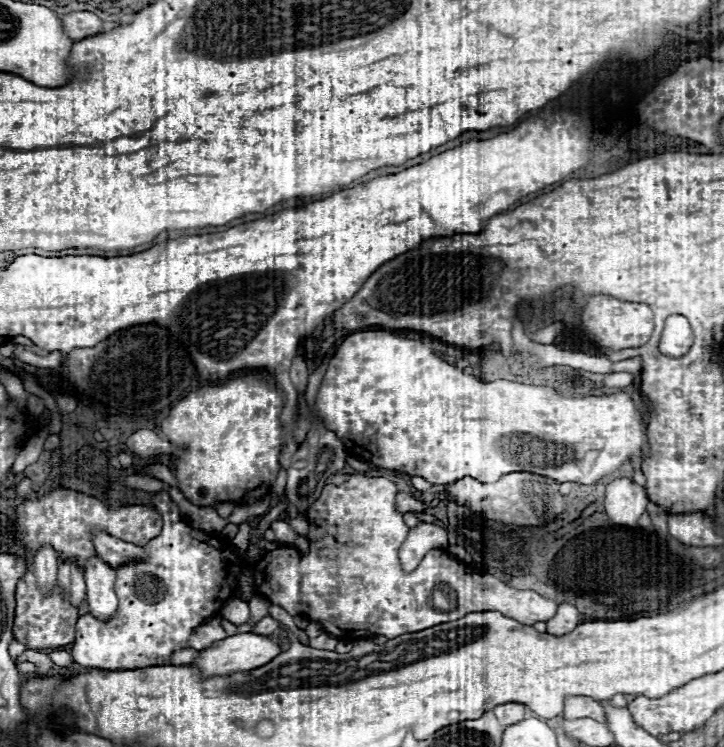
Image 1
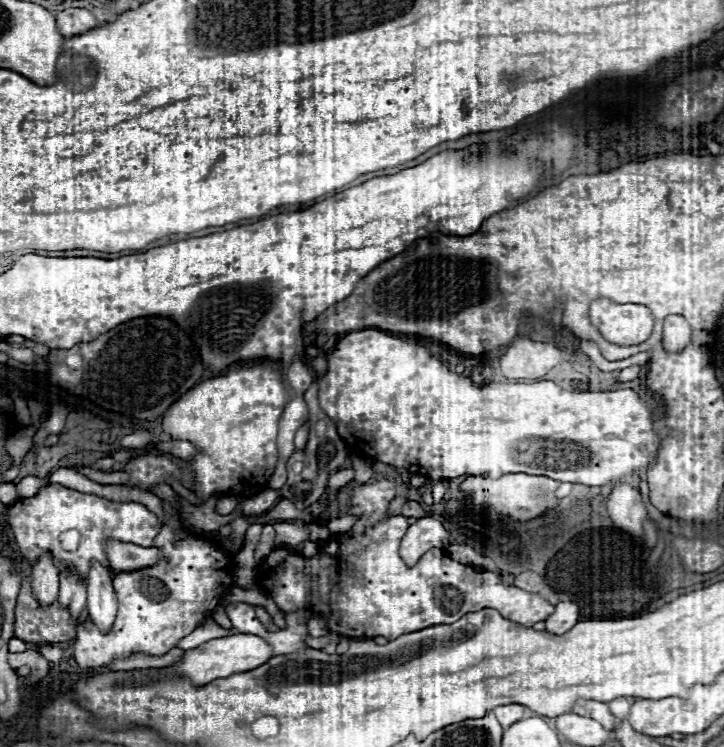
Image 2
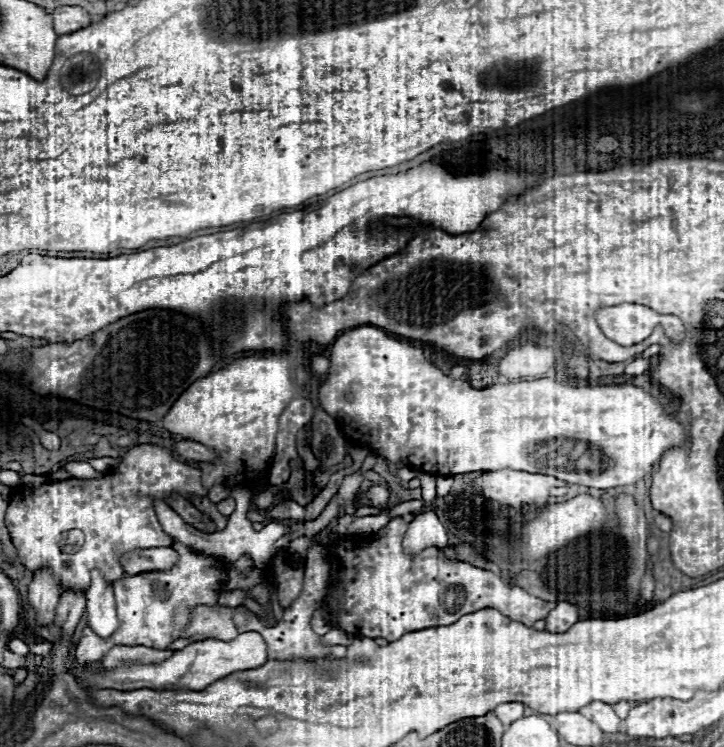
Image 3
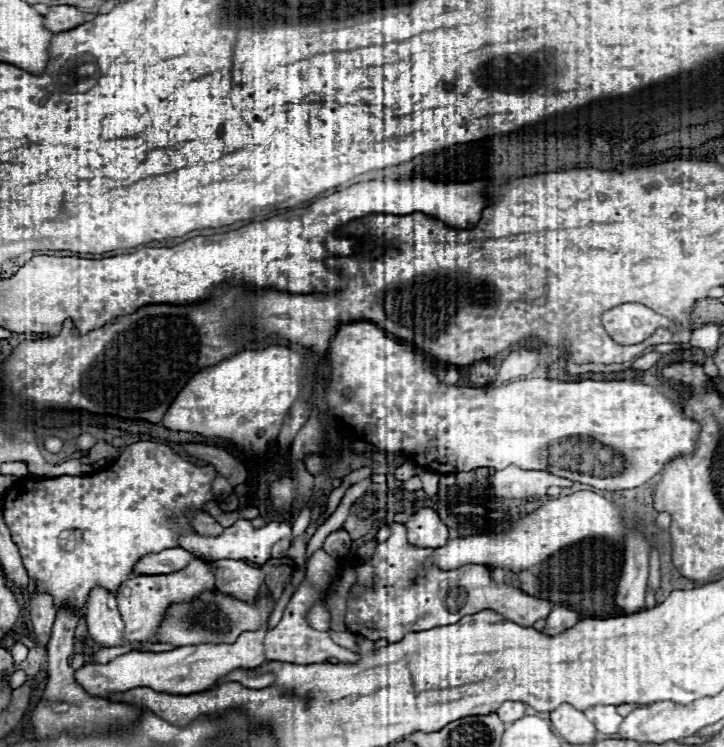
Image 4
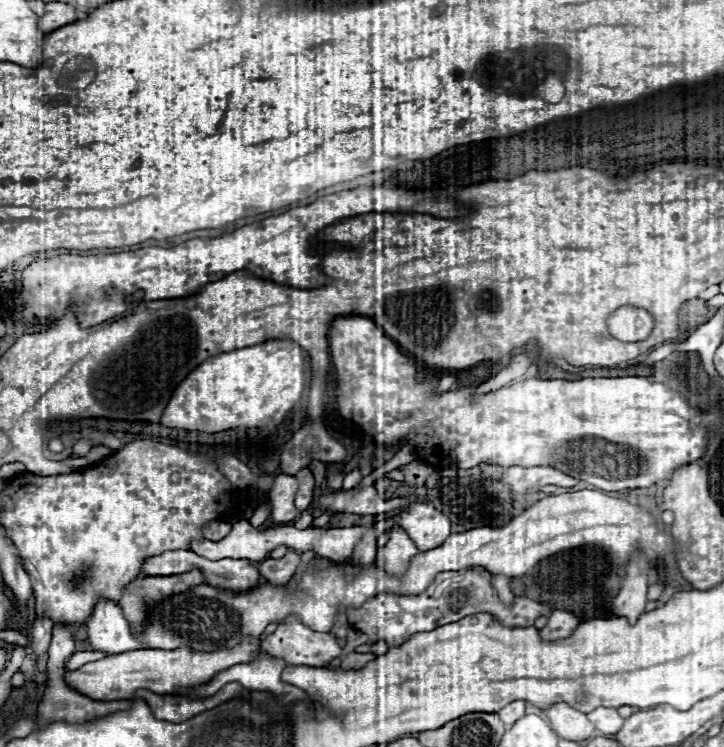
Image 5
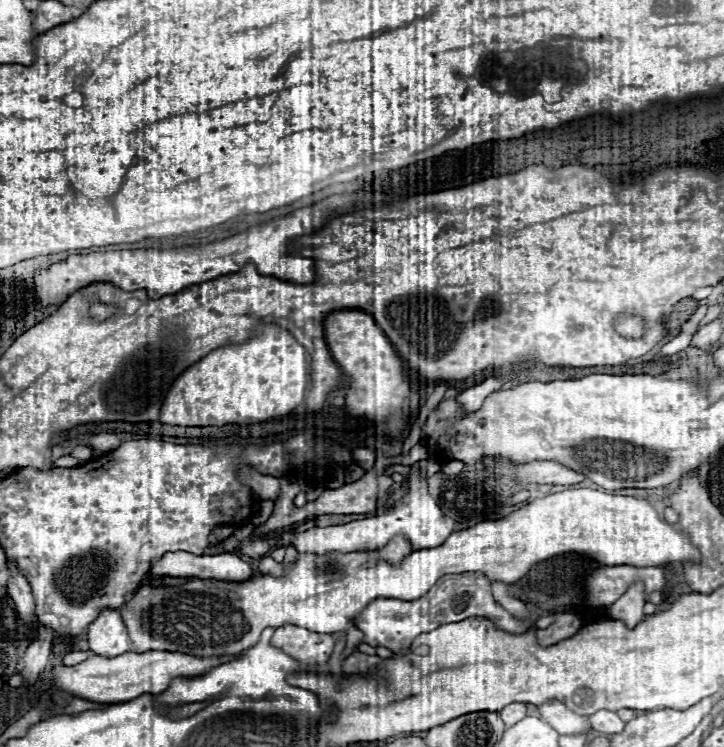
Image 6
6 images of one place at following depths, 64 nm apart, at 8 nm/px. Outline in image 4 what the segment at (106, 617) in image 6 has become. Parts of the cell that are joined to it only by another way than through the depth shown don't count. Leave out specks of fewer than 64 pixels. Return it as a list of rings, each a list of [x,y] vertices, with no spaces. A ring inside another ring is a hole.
[[[96,586],[90,592],[90,598],[86,602],[86,622],[88,622],[88,632],[94,638],[94,642],[112,648],[112,646],[148,646],[154,652],[162,652],[162,650],[170,650],[176,646],[168,646],[168,644],[134,644],[134,642],[124,642],[122,640],[122,632],[124,632],[124,622],[118,614],[116,608],[116,598],[114,594],[110,594],[108,590],[102,590],[102,586]]]

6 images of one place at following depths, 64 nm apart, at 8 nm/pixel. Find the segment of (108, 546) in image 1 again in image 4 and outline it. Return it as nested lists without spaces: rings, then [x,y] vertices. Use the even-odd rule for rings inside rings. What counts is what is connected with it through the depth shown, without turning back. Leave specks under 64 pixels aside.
[[[166,548],[162,552],[142,556],[134,564],[132,574],[134,576],[140,576],[140,574],[170,574],[174,570],[182,570],[192,558],[194,558],[194,554],[184,550],[184,548]]]

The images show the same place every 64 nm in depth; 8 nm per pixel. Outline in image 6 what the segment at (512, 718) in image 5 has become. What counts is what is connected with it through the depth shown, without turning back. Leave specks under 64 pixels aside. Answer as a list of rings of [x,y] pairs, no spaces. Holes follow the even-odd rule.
[[[514,702],[514,704],[500,710],[500,718],[504,720],[506,726],[514,726],[514,722],[520,722],[524,716],[526,716],[526,704],[524,702]]]

